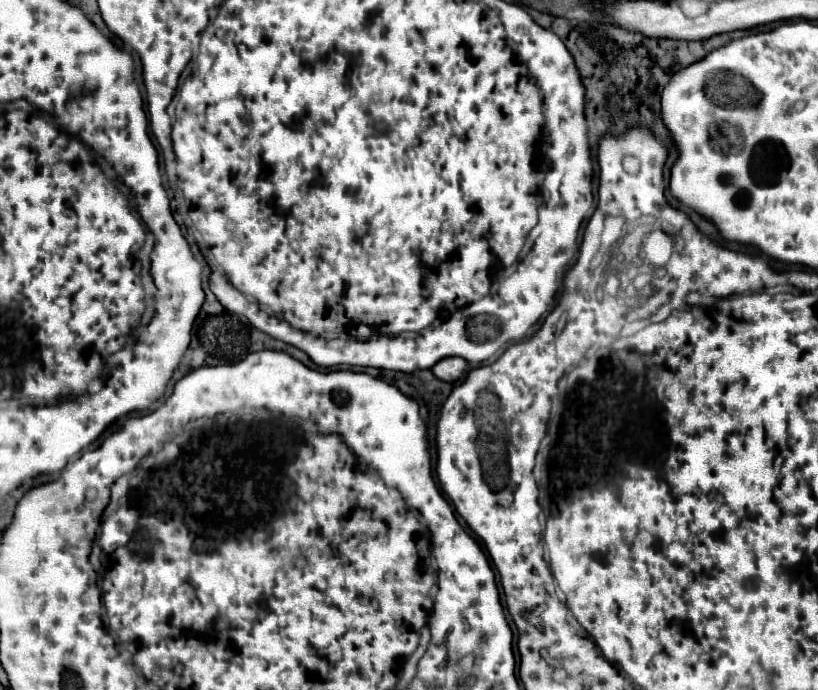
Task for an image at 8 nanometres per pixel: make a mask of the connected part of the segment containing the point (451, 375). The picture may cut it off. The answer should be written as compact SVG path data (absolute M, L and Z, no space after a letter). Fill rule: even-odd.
M446 358L440 364L436 364L432 368L432 372L436 374L436 378L454 384L456 380L460 380L468 372L468 362L462 358Z

